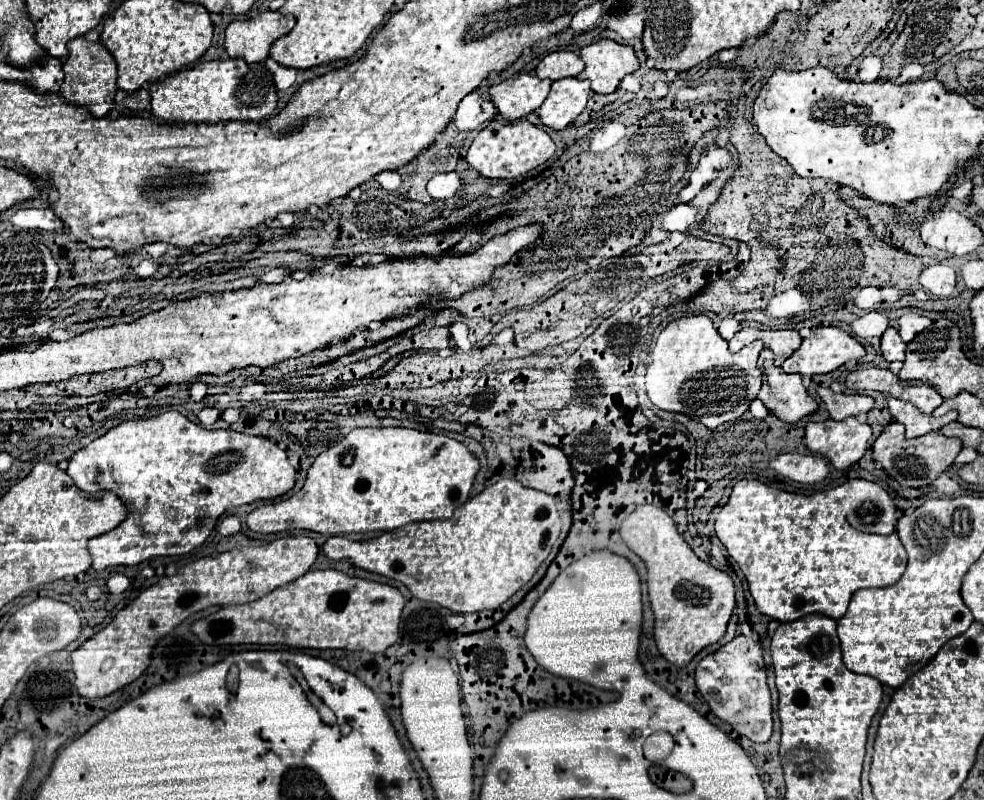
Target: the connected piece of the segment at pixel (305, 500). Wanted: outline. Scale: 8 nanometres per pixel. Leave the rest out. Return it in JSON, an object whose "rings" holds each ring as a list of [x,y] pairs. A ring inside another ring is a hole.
{"rings":[[[355,428],[339,444],[315,458],[299,492],[255,508],[247,514],[247,526],[257,534],[313,530],[325,536],[337,536],[349,532],[387,532],[423,520],[447,520],[453,516],[455,508],[467,502],[477,472],[479,460],[471,450],[445,434],[409,428]]]}

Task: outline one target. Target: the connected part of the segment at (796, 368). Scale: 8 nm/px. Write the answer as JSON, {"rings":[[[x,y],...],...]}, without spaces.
{"rings":[[[817,326],[809,338],[783,362],[787,374],[827,374],[849,360],[861,360],[865,348],[847,332],[833,326]]]}

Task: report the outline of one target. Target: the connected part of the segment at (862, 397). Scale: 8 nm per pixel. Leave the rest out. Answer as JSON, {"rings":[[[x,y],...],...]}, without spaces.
{"rings":[[[817,388],[817,394],[827,404],[829,416],[833,420],[861,416],[873,408],[873,398],[867,394],[835,394],[831,388]]]}

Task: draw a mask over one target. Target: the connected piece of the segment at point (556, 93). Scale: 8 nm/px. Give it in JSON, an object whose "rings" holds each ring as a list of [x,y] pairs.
{"rings":[[[561,78],[555,80],[547,100],[537,110],[541,122],[553,130],[563,130],[583,112],[587,100],[591,96],[591,88],[587,82],[577,78]]]}

